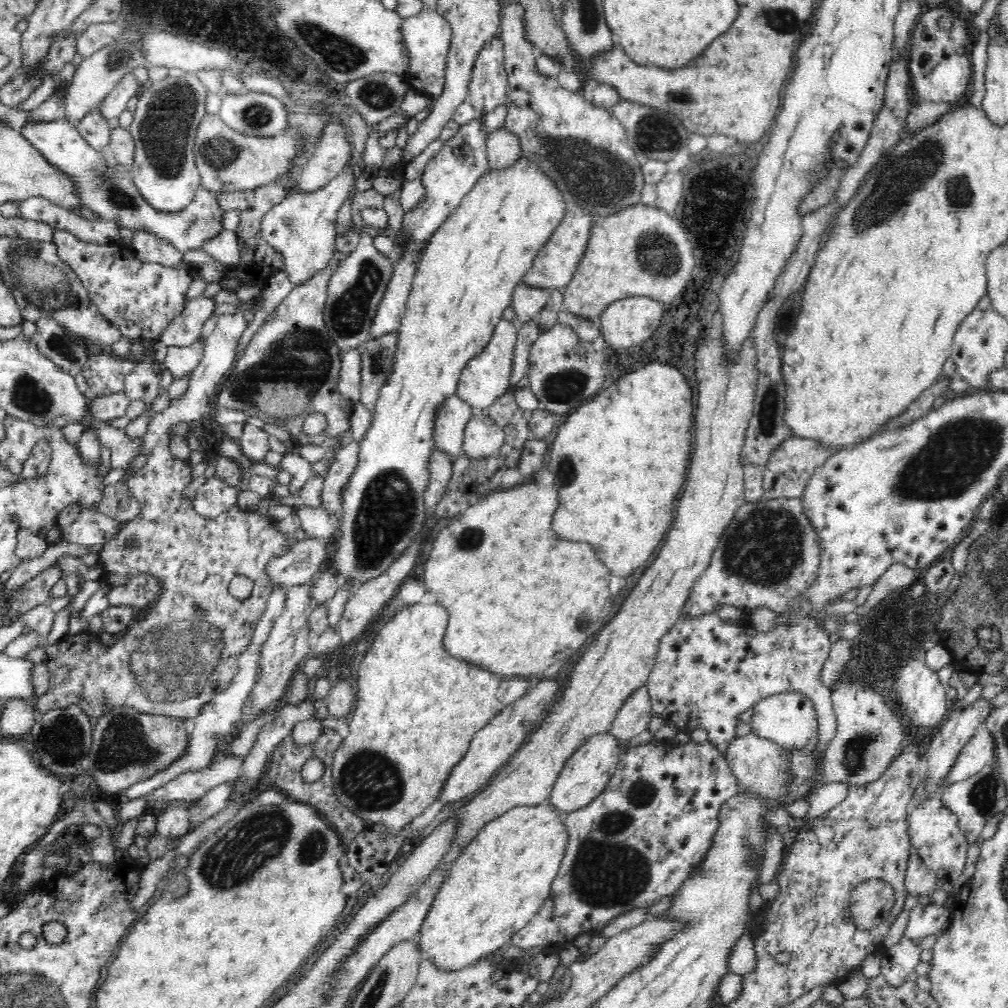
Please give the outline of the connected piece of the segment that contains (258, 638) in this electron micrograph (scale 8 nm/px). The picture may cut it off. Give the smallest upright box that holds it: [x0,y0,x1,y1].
[119,588,287,801]

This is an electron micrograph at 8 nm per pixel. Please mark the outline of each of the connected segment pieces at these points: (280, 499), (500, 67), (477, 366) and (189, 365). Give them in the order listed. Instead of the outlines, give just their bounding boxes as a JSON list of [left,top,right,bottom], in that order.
[[270,472,326,508],[467,36,509,113],[457,319,517,411],[164,336,205,378]]

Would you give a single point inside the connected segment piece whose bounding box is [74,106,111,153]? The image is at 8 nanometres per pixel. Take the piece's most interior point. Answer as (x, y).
(93, 127)

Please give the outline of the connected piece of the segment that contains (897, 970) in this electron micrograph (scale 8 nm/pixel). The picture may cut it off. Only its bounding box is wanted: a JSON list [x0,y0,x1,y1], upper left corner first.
[880,938,921,988]

